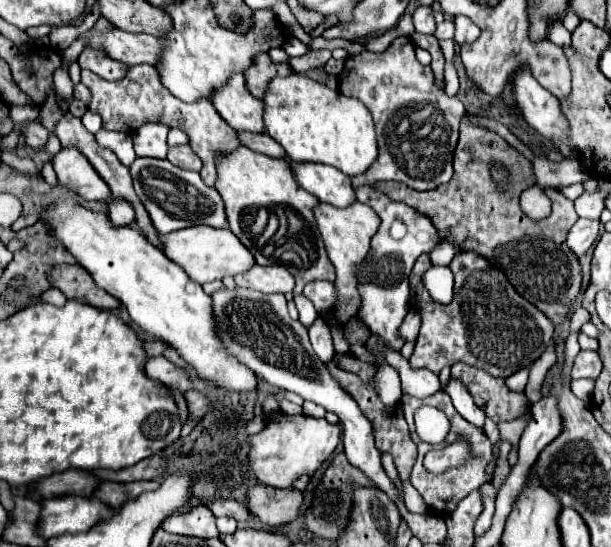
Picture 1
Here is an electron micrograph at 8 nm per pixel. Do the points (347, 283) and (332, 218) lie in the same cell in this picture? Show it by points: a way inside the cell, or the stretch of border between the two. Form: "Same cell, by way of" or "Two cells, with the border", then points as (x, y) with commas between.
Same cell, by way of (341, 257), (346, 243)

